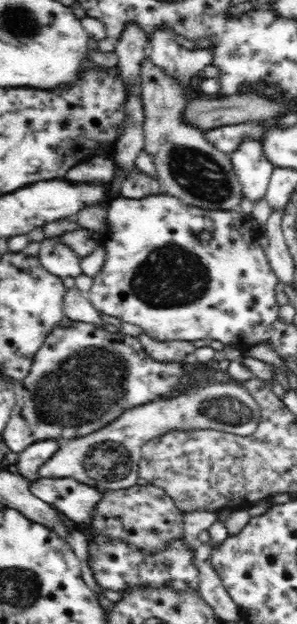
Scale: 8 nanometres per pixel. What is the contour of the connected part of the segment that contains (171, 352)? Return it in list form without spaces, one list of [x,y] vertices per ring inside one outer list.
[[[141,333],[136,337],[141,341],[145,353],[151,359],[164,363],[183,362],[187,354],[193,354],[195,352],[193,341],[169,340],[169,342],[157,342],[145,333]]]

